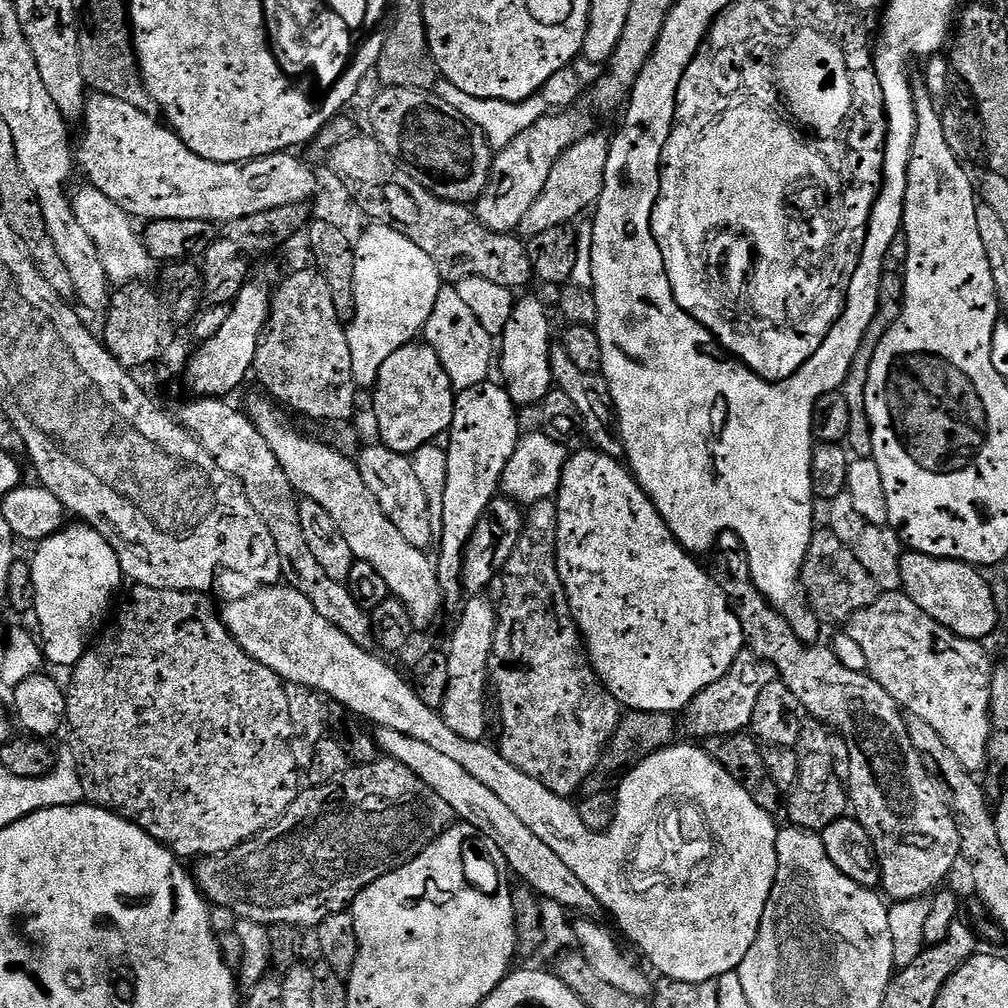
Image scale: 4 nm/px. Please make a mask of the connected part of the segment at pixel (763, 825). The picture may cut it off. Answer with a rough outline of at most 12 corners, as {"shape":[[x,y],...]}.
{"shape":[[306,594],[222,608],[288,684],[474,774],[661,977],[758,938],[778,824],[703,747],[621,782],[608,832],[462,738]]}

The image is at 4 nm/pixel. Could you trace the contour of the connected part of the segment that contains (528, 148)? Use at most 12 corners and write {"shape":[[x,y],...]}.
{"shape":[[547,114],[495,153],[474,204],[509,234],[542,194],[554,164],[586,128]]}

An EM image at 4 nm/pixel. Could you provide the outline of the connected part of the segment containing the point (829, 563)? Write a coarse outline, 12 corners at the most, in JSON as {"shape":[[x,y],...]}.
{"shape":[[831,530],[813,531],[802,583],[843,625],[882,595]]}

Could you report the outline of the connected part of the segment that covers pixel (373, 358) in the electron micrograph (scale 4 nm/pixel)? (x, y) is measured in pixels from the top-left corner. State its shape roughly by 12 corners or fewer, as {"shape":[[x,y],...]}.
{"shape":[[387,223],[355,244],[357,387],[423,333],[442,281]]}

